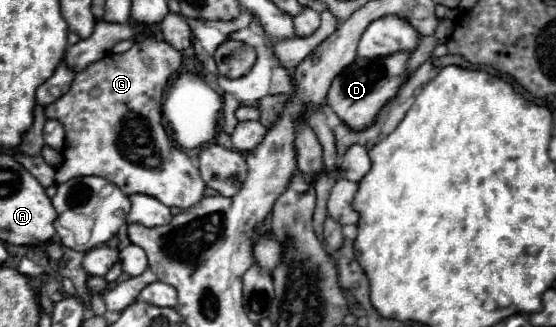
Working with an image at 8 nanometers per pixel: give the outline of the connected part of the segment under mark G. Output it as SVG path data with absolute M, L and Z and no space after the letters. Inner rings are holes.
M150 36L134 42L124 54L108 54L76 72L70 90L46 106L46 116L62 122L66 130L64 162L56 170L56 182L62 184L78 176L100 176L116 184L126 196L140 192L182 210L198 204L206 196L208 186L202 182L198 166L170 142L162 126L164 88L180 66L182 54L168 42ZM78 94L96 94L100 102L82 108L76 100Z

